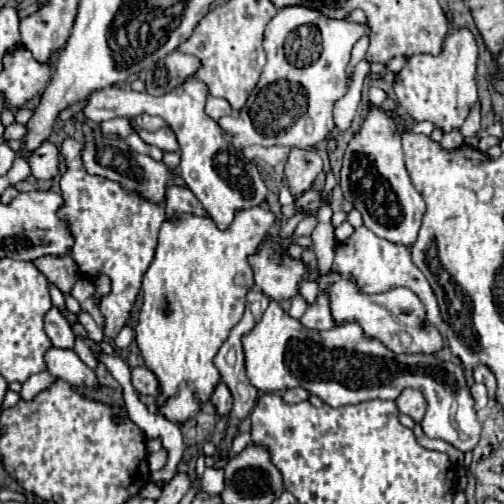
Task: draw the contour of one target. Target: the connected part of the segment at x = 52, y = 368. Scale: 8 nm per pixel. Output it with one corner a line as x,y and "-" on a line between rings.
52,346
44,354
44,360
46,360
46,370
52,376
62,378
62,380
70,382
72,386
78,386
78,388
98,386
94,372
78,358
78,354
74,350
64,350
64,348

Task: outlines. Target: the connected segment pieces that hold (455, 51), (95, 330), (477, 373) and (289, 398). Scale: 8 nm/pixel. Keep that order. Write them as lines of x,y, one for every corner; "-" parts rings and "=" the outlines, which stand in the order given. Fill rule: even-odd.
450,28
438,56
410,56
408,64
400,70
400,80
398,84
394,84
400,106
414,120
430,120
436,124
436,128
442,128
444,132
460,128
468,116
468,110
478,100
476,60
478,48
474,34
468,28
=
81,311
77,314
78,321
84,326
88,337
95,342
101,342
104,334
102,329
100,329
93,318
86,311
=
478,364
478,366
474,368
474,380
486,384
486,388
490,390
490,398
494,398
494,392
496,392
496,378
494,378
494,374
492,374
492,370
490,370
488,366
=
298,386
298,388
290,388
290,390
286,390
284,394
282,394
282,400
286,402
286,404
296,404
296,402
304,402
304,400
308,400
308,392
306,390
302,390
302,386

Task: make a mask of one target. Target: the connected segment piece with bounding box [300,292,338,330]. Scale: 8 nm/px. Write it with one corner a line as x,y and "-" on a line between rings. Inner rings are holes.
318,292
316,302
308,306
308,310
300,318
300,322
312,330
330,330
330,328
338,326
330,314
330,298
326,292

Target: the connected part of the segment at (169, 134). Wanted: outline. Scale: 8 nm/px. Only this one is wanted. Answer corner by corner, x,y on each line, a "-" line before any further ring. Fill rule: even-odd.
134,124
134,128
136,128
138,136
140,136
144,142
150,142
150,144
158,146
162,152
178,152
178,150
180,150
178,140
176,140
176,136
174,136
174,132
172,132
170,126
164,126
164,128
160,128
158,132
146,132
146,130
138,128
136,124

